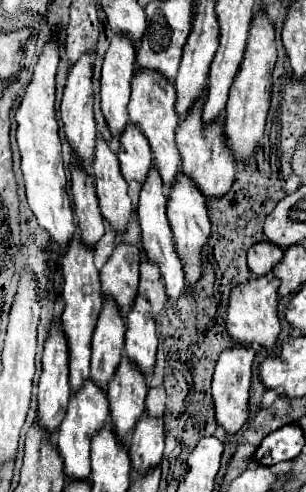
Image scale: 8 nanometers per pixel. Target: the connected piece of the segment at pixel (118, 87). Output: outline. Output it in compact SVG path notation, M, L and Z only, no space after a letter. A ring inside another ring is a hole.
M113 35L101 71L101 111L113 137L127 127L127 103L135 67L135 47L125 35Z

